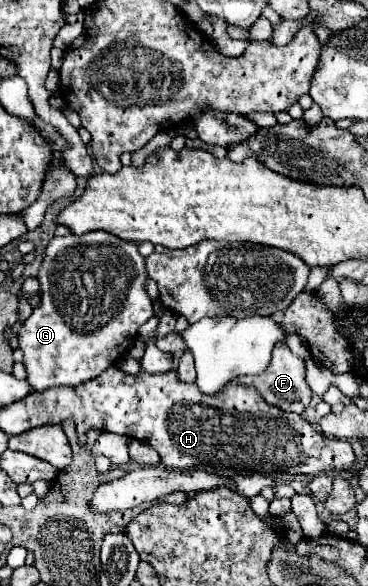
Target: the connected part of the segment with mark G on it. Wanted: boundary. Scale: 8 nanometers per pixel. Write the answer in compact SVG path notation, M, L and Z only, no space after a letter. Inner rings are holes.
M90 231L80 237L54 237L46 247L46 257L38 273L42 297L40 307L34 309L34 313L24 321L22 329L18 331L18 341L24 353L24 367L28 373L30 387L34 391L44 391L60 385L80 385L98 377L118 357L122 357L136 339L138 327L154 315L152 301L144 289L146 279L148 273L144 257L130 241L122 241L106 231ZM100 249L108 249L110 253L102 255ZM96 267L102 271L100 279L94 273Z

